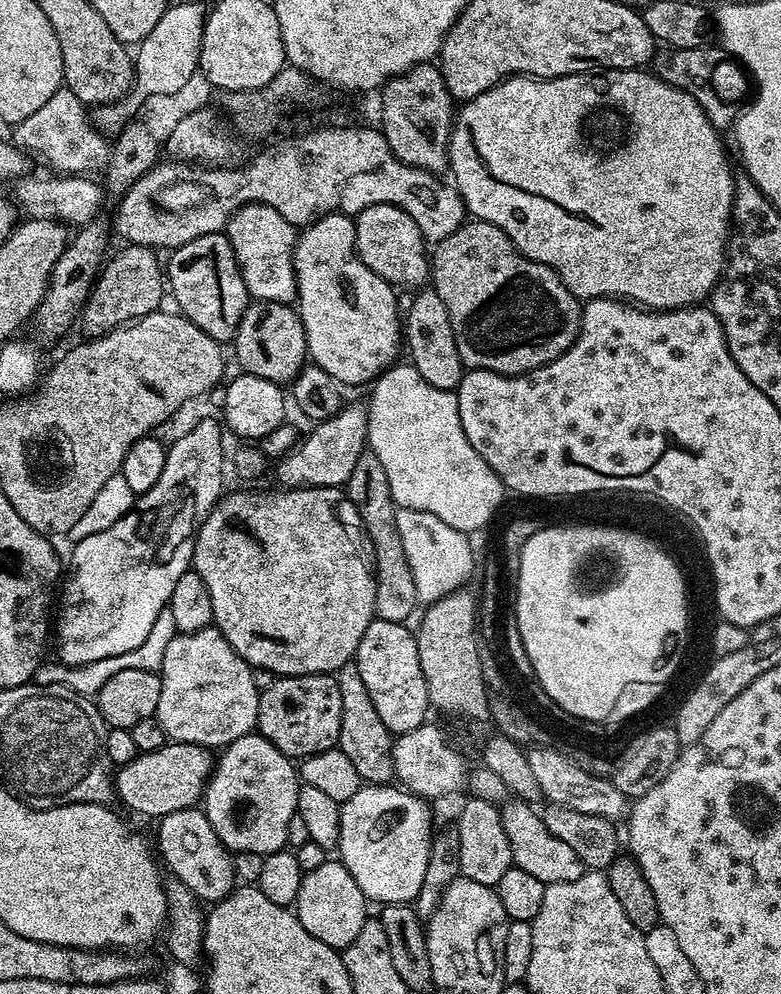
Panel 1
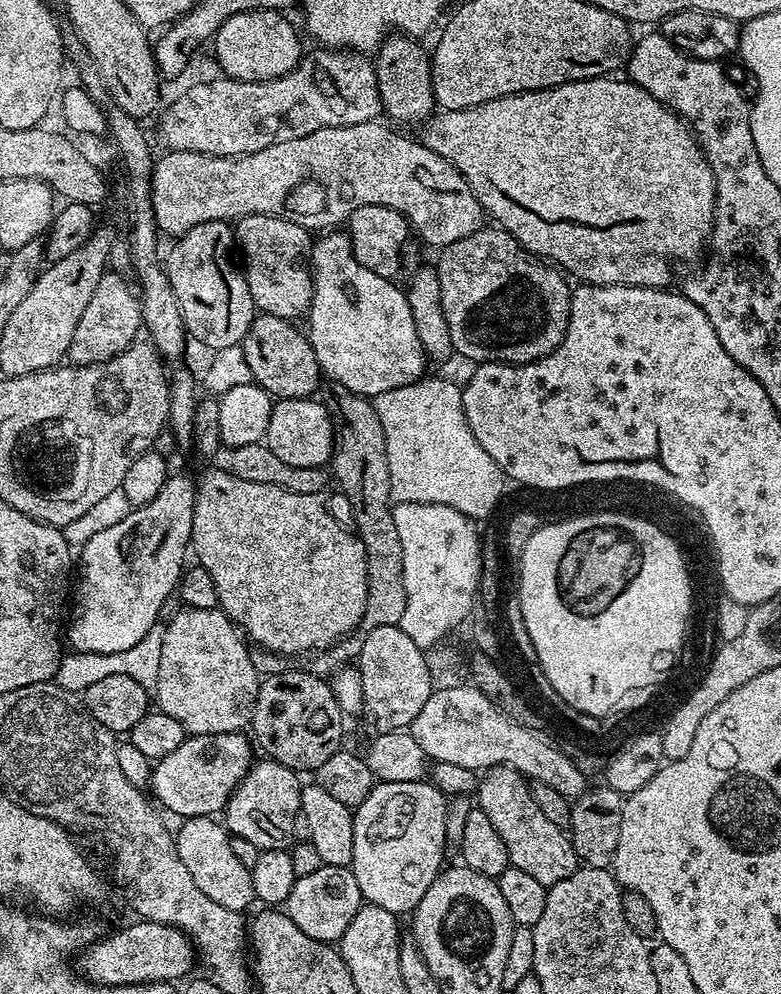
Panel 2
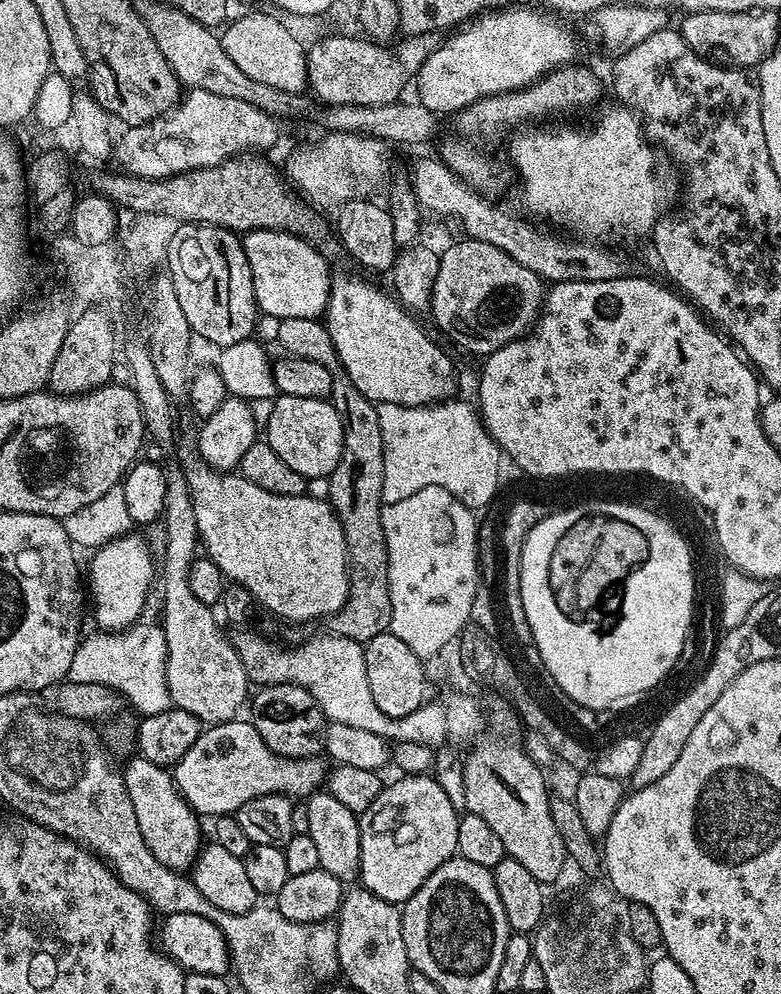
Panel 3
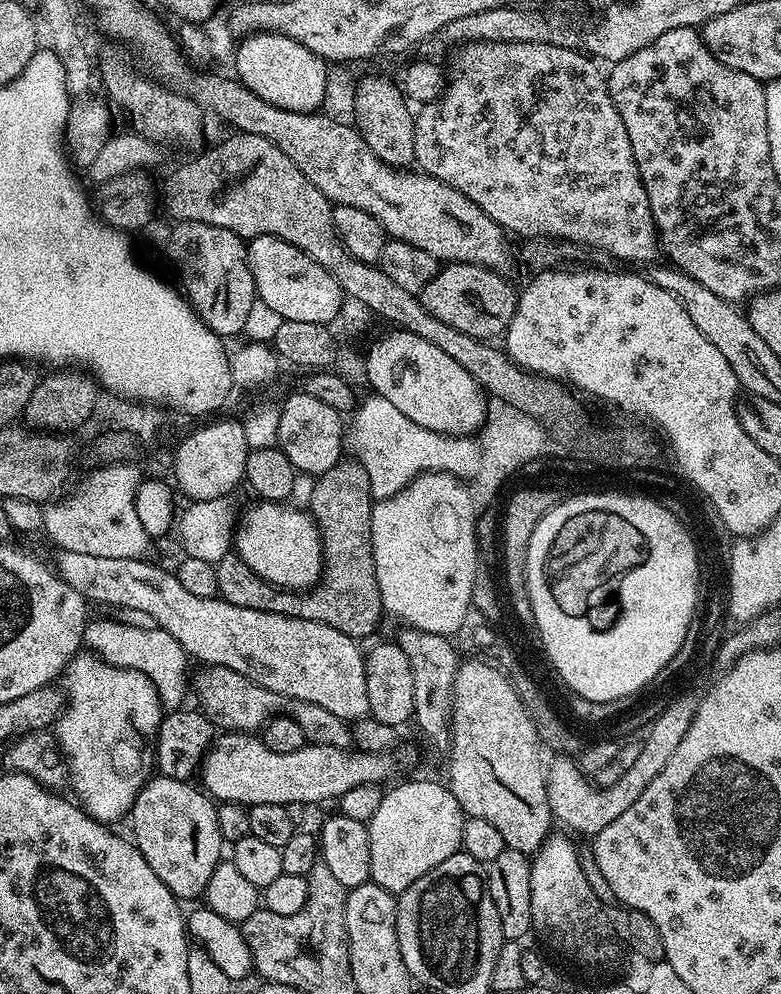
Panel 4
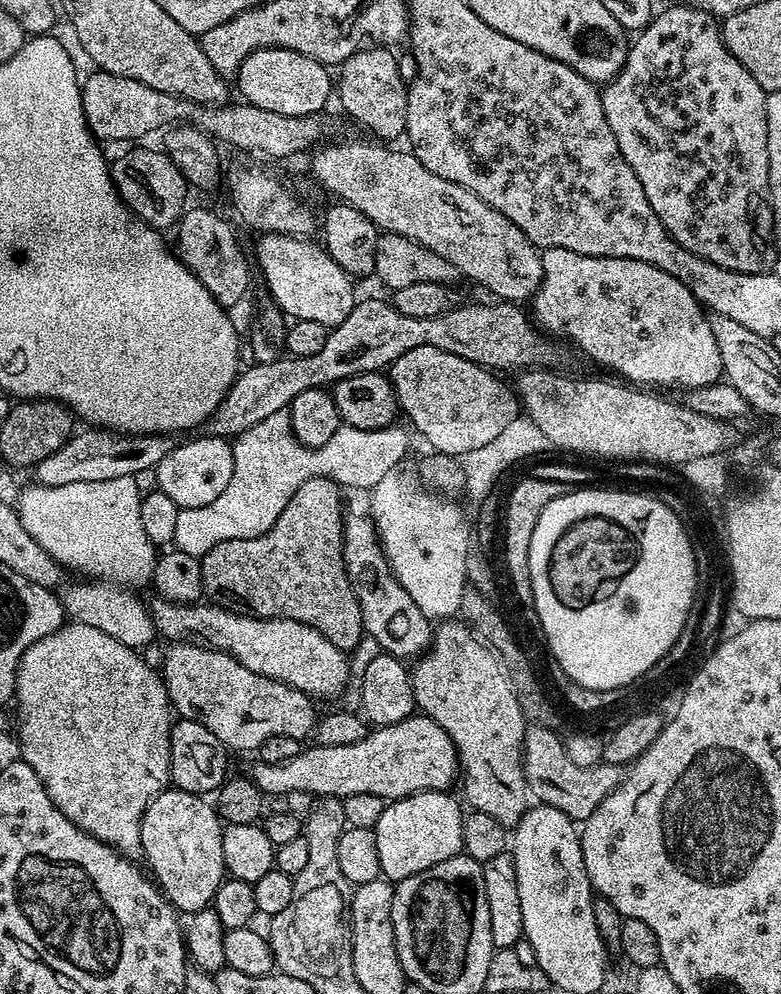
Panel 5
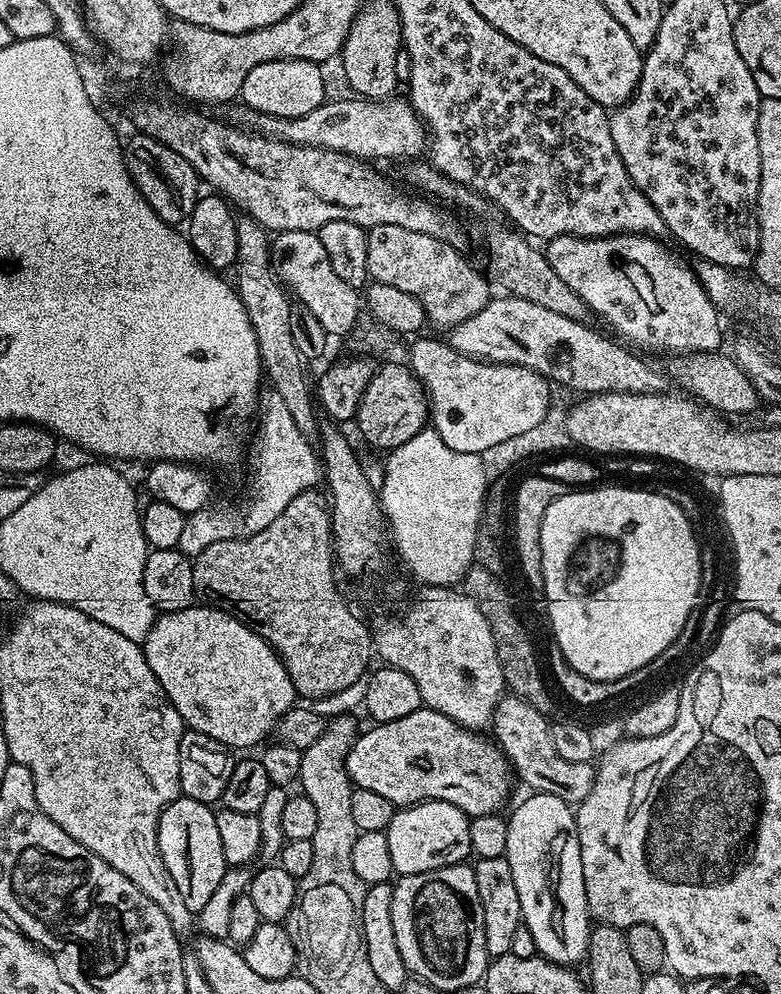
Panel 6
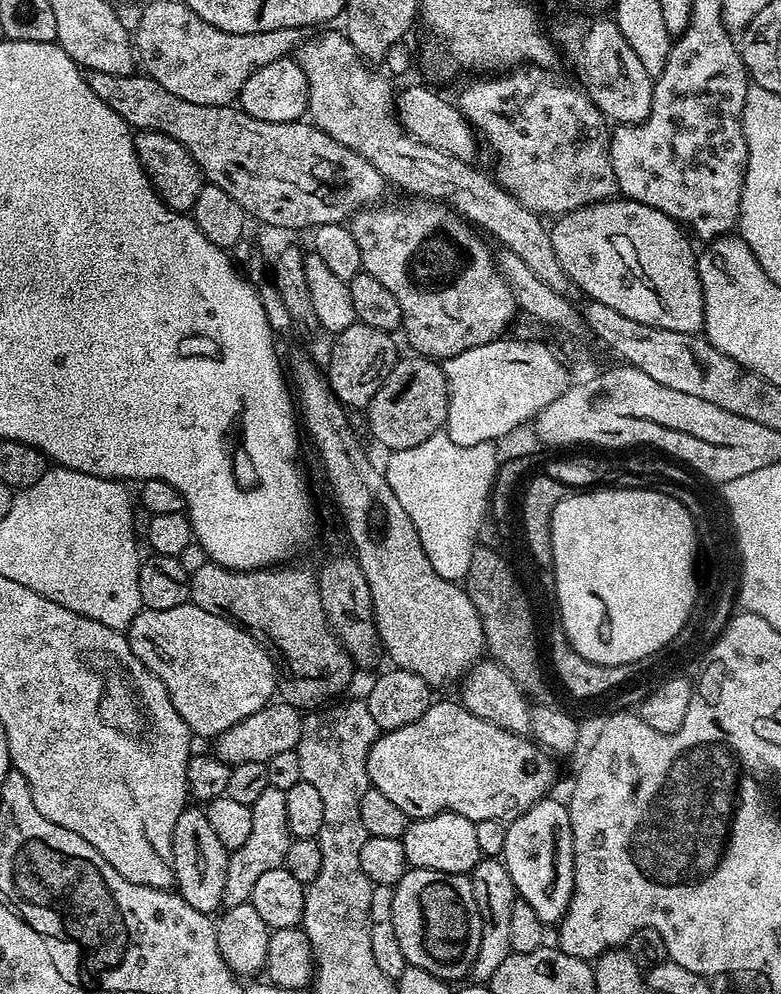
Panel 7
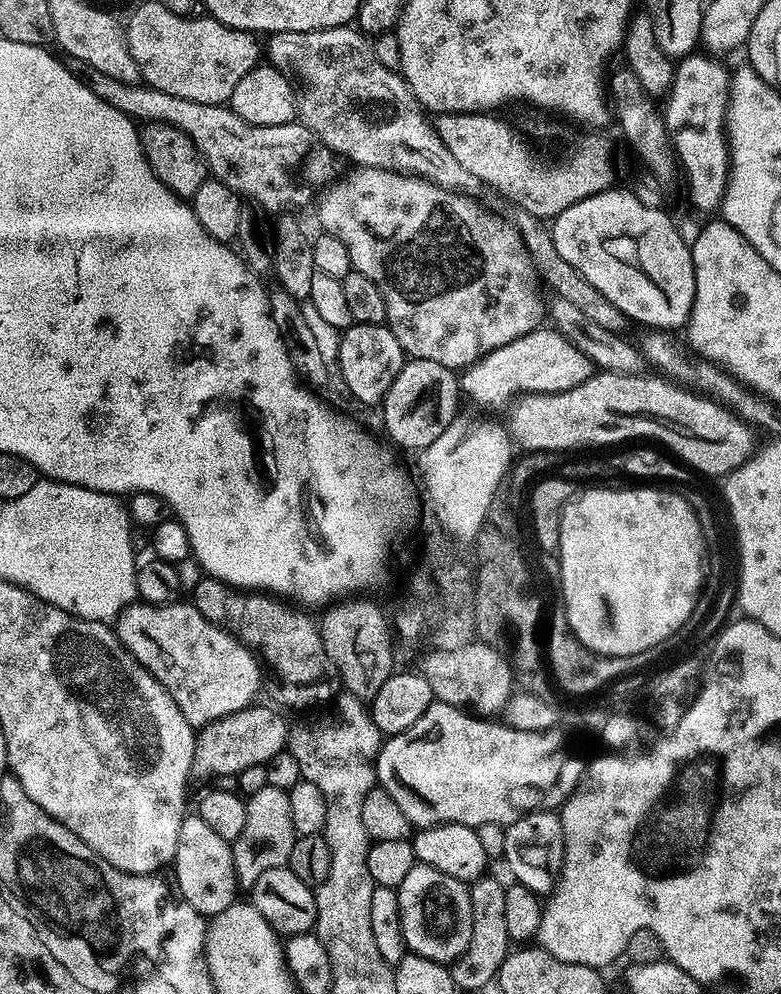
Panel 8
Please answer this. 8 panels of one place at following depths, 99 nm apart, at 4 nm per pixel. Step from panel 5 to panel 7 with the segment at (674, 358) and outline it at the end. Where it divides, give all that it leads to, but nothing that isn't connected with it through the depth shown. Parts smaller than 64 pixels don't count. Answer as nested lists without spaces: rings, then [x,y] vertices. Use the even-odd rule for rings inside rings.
[[[613,198],[611,200],[603,200],[597,204],[588,204],[585,208],[579,208],[573,212],[565,212],[553,224],[550,228],[553,252],[562,266],[562,270],[565,271],[565,274],[569,276],[580,292],[581,290],[585,292],[585,297],[588,300],[602,302],[606,306],[610,306],[610,310],[618,310],[618,314],[626,314],[626,318],[634,318],[634,322],[642,322],[646,326],[658,326],[666,330],[678,330],[679,332],[691,332],[693,334],[699,333],[703,329],[704,295],[702,294],[702,286],[698,278],[698,270],[696,269],[697,253],[694,251],[694,248],[692,252],[693,241],[686,235],[685,229],[677,224],[676,221],[671,220],[666,214],[662,214],[662,210],[654,210],[637,200]]]

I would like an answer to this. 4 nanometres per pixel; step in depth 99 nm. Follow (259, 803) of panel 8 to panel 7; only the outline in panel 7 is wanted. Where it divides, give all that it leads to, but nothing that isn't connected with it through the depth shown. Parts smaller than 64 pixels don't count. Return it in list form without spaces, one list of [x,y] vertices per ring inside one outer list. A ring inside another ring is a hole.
[[[267,788],[258,798],[258,802],[251,804],[252,824],[250,835],[245,844],[238,846],[228,857],[228,873],[226,886],[222,890],[222,905],[225,909],[242,906],[249,903],[254,894],[254,886],[258,878],[266,874],[266,870],[284,867],[286,850],[290,850],[293,834],[290,822],[286,822],[286,792],[277,788]]]

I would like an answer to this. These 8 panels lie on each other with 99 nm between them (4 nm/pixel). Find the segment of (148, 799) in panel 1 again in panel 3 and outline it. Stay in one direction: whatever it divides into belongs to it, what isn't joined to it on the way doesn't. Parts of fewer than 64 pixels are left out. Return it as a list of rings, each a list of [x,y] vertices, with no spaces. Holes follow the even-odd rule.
[[[237,718],[205,727],[198,742],[194,742],[194,746],[190,746],[190,750],[186,750],[186,754],[182,754],[182,758],[174,765],[174,779],[177,792],[182,794],[184,801],[196,811],[197,816],[215,818],[235,814],[239,808],[246,806],[246,802],[259,796],[311,796],[326,780],[326,767],[322,761],[320,756],[286,758],[282,754],[274,754],[274,750],[262,742],[262,734],[258,734],[251,719]]]

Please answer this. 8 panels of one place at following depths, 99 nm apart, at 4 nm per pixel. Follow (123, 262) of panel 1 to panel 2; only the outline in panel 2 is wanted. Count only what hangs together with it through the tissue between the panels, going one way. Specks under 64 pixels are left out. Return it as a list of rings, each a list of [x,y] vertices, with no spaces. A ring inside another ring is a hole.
[[[116,270],[105,271],[98,282],[98,290],[94,290],[86,310],[82,310],[82,318],[78,318],[78,326],[74,329],[74,338],[70,338],[70,350],[67,354],[67,359],[72,364],[106,362],[137,343],[139,336],[136,335],[142,332],[141,297],[133,281],[128,281],[119,274],[121,273]]]

